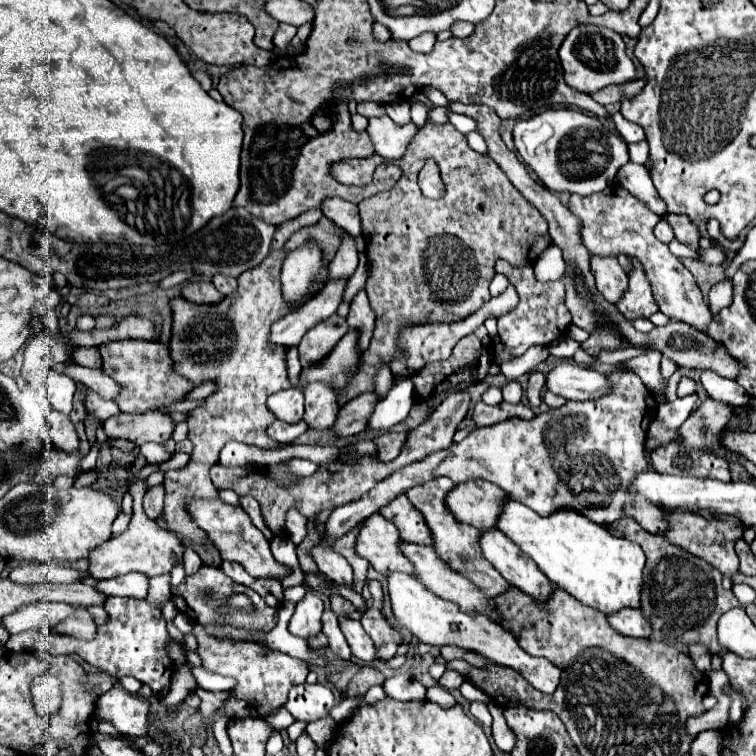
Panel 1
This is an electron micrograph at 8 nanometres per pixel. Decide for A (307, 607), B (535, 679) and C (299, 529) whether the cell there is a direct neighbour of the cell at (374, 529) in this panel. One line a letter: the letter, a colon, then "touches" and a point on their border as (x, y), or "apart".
A: apart
B: touches (400, 572)
C: apart

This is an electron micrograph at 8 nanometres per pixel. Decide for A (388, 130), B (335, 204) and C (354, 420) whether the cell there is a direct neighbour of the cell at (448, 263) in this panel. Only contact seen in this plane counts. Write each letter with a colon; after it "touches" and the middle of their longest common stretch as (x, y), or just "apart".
A: touches (405, 149)
B: touches (360, 220)
C: touches (355, 397)

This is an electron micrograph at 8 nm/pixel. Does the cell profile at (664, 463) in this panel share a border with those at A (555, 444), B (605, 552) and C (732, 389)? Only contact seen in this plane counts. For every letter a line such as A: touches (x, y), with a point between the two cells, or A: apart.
A: touches (650, 460)
B: apart
C: touches (722, 401)

